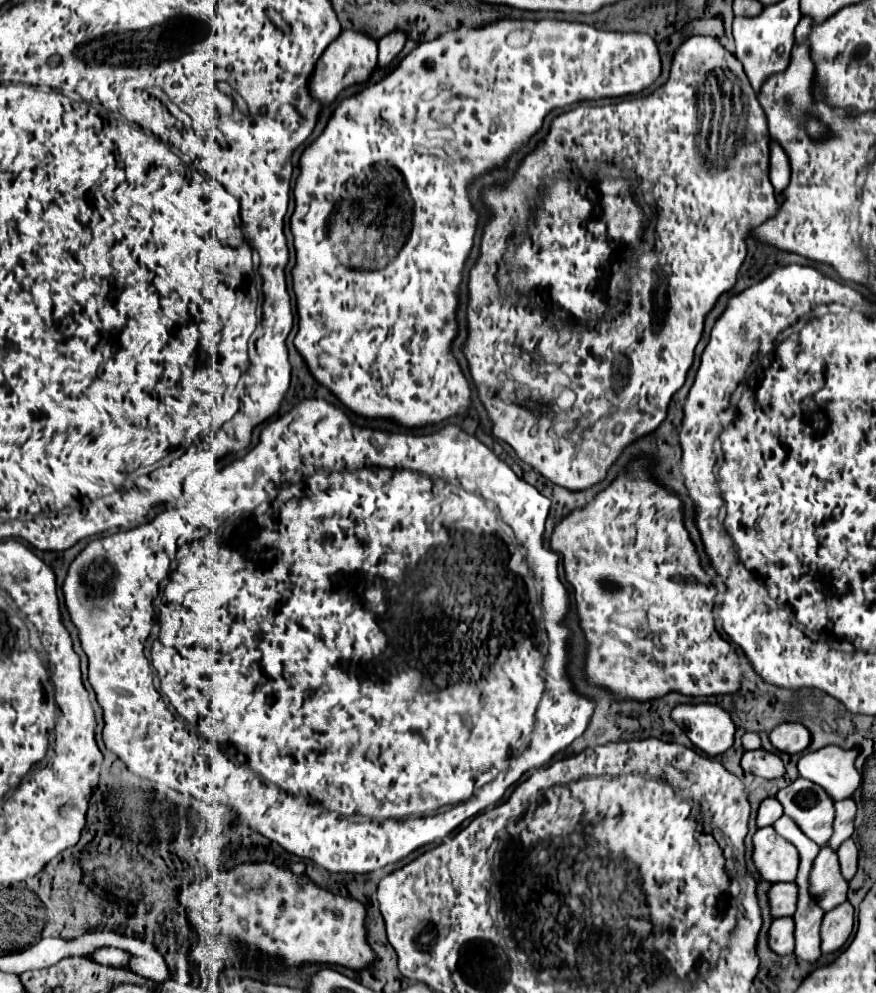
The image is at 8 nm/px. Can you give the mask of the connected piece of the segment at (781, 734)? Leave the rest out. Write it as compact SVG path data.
M782 723L770 733L772 745L782 753L802 753L810 745L810 733L800 723Z

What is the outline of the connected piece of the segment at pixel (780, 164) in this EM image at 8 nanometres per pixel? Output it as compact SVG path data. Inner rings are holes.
M776 141L770 143L770 181L774 185L774 189L780 193L782 189L788 187L790 181L790 165L788 165L788 157L786 153L780 149L780 145Z

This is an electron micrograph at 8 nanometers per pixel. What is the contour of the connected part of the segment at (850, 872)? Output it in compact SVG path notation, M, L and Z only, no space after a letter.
M846 839L840 847L838 847L838 857L840 857L840 867L842 867L842 875L846 879L852 879L856 875L858 869L858 847L852 839Z

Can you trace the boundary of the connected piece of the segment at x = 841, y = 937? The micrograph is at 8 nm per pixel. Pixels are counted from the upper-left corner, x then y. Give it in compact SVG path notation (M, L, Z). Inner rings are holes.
M842 903L840 907L828 911L822 923L822 953L838 951L850 937L854 927L854 907Z

